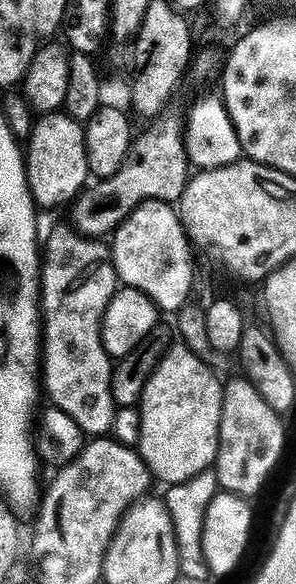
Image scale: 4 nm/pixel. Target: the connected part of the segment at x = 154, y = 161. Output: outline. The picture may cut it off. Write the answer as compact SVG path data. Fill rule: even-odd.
M158 133L150 137L115 175L91 184L73 202L69 210L70 221L81 236L89 239L106 239L119 229L134 209L145 201L181 202L188 180L186 147L181 136L174 133ZM94 185L94 186L93 186ZM74 209L74 210L73 210Z

